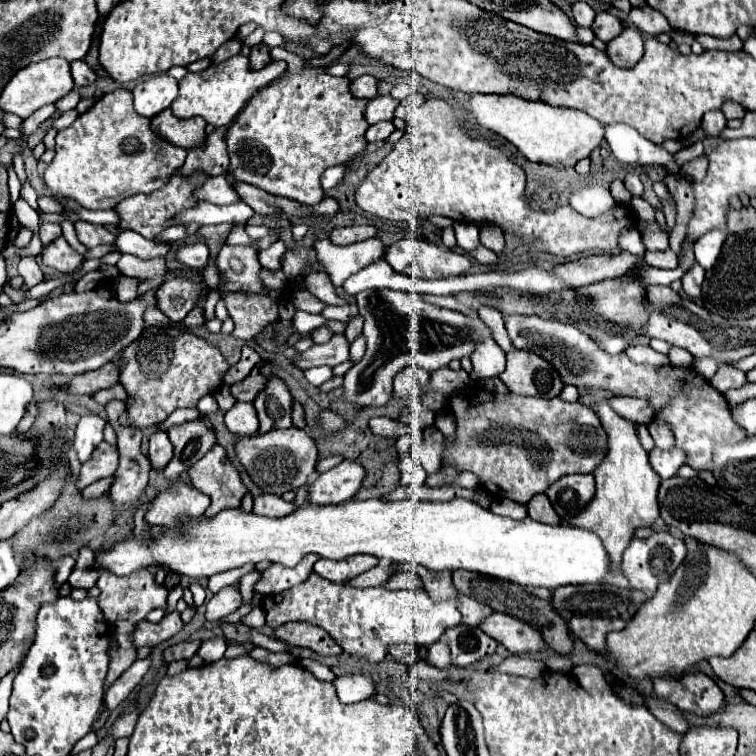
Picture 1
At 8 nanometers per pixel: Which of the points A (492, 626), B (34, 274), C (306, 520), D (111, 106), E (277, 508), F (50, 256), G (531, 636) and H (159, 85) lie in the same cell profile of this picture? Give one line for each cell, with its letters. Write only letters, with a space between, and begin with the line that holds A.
A G
B
C
D
E
F
H

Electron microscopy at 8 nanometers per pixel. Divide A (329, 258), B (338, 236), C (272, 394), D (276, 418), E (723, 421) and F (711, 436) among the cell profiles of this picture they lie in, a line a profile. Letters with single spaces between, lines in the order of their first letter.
A
B
C D
E F

